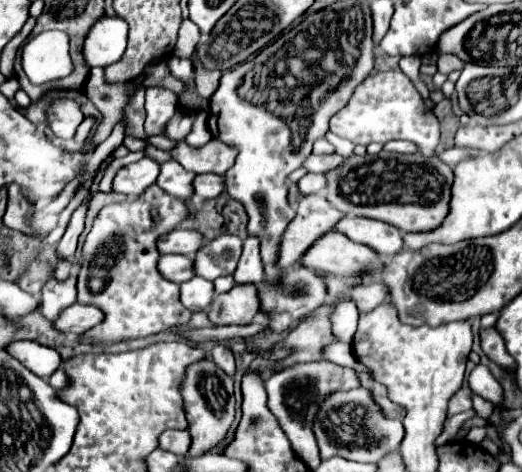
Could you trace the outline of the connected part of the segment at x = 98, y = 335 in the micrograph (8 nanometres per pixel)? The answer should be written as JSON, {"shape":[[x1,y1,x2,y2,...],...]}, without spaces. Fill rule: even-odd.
{"shape":[[157,183,145,189,137,201,105,205,99,211,83,245,77,301,99,305,107,317,103,325,83,333,83,341,103,345,139,339,175,325,185,325,191,319,193,313,179,301,179,285,167,281,157,269,157,239,177,229,189,215,191,209,181,199,165,193]]}

